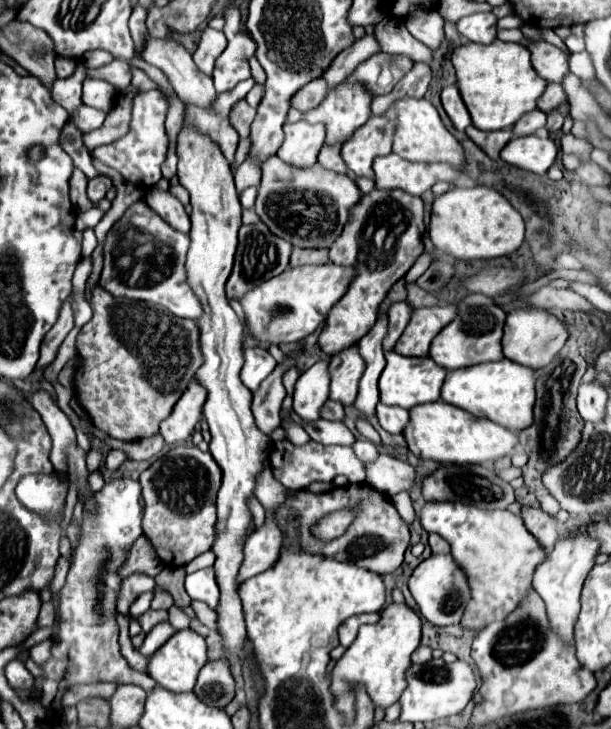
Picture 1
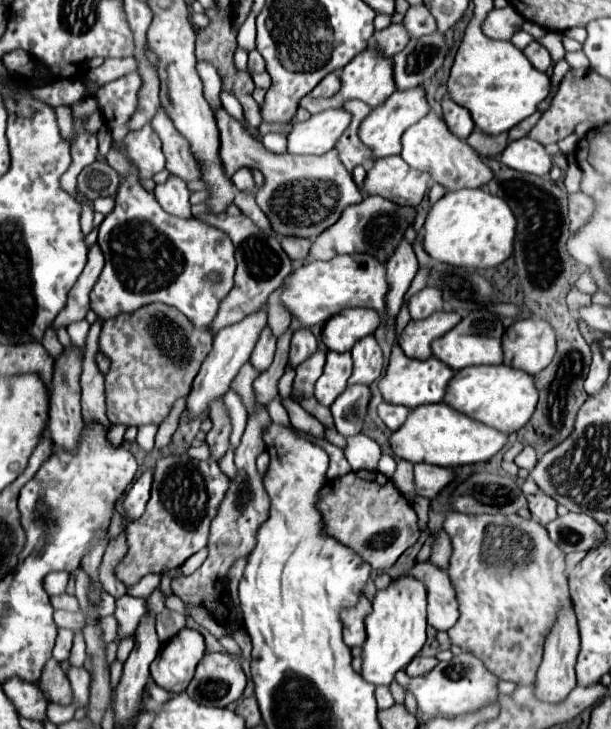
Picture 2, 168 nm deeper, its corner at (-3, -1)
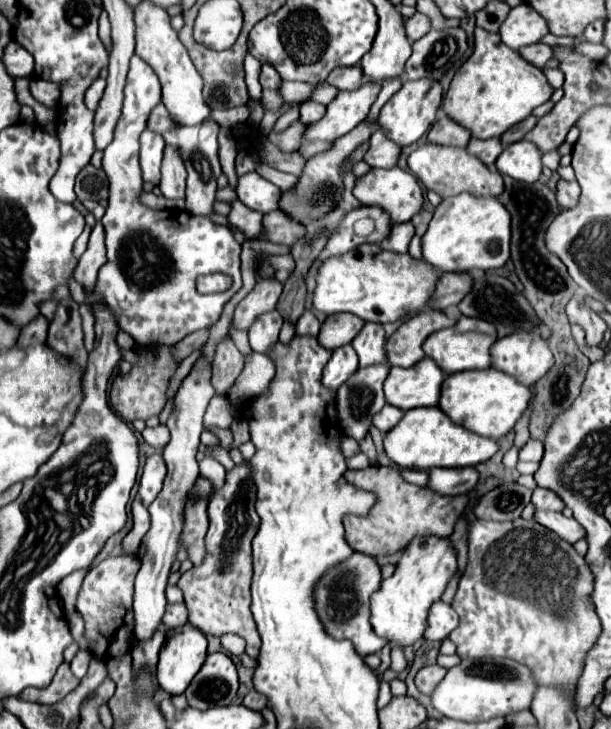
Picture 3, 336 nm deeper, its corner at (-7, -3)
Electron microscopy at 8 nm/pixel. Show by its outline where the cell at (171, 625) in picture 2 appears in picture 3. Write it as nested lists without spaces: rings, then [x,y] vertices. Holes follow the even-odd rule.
[[[180,603],[180,605],[168,605],[162,623],[166,625],[166,629],[176,629],[176,627],[186,625],[188,623],[188,611],[186,611],[184,603]]]

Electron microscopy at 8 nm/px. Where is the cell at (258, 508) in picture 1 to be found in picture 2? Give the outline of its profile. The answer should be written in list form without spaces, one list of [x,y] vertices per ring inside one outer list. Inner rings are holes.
[[[230,449],[226,452],[224,457],[221,459],[220,468],[222,472],[230,479],[234,479],[237,473],[236,466],[234,465],[234,450]]]

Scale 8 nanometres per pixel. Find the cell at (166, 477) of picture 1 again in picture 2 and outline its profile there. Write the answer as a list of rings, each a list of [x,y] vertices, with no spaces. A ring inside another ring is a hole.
[[[222,397],[220,401],[212,401],[210,419],[214,427],[206,435],[206,441],[212,449],[208,461],[196,461],[190,459],[186,453],[182,453],[182,455],[164,457],[156,463],[152,497],[146,505],[144,515],[126,527],[128,553],[114,569],[116,579],[122,581],[126,587],[132,587],[148,573],[166,573],[170,569],[176,569],[198,549],[206,547],[210,521],[230,485],[230,479],[218,467],[220,457],[230,447],[228,437],[232,431],[228,409]]]

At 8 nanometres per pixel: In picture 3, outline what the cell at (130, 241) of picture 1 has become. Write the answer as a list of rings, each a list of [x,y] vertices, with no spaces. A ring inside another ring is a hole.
[[[132,57],[130,61],[130,71],[124,87],[124,107],[120,121],[114,131],[114,141],[104,149],[102,157],[102,167],[108,171],[108,181],[110,181],[110,197],[108,197],[108,207],[106,215],[102,217],[104,233],[106,233],[106,247],[108,247],[108,261],[102,265],[98,273],[98,281],[94,287],[94,299],[104,307],[110,309],[112,317],[116,319],[118,327],[126,333],[130,333],[136,343],[140,345],[154,345],[154,343],[178,343],[186,335],[214,325],[220,315],[224,305],[234,297],[234,293],[242,287],[242,275],[240,275],[240,243],[236,243],[232,231],[228,227],[212,223],[208,217],[198,217],[188,211],[180,209],[150,209],[140,203],[142,195],[142,171],[140,171],[140,161],[138,161],[138,137],[146,129],[146,119],[150,111],[158,105],[160,101],[160,81],[152,67],[144,63],[140,57]],[[206,273],[226,273],[232,277],[232,287],[224,293],[212,293],[212,295],[202,295],[196,291],[196,277],[206,275]]]

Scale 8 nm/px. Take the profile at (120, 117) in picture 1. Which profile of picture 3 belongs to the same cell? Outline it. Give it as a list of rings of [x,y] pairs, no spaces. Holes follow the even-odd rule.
[[[158,103],[158,105],[152,109],[150,117],[148,117],[148,125],[146,125],[146,129],[160,133],[160,131],[166,131],[166,129],[172,129],[175,126],[176,123],[169,117],[168,111],[164,109],[164,105]]]

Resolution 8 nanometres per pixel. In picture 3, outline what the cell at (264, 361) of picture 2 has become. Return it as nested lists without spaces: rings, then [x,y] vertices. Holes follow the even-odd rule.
[[[270,311],[270,313],[260,315],[260,319],[256,319],[256,323],[248,331],[252,349],[256,353],[268,355],[272,351],[272,347],[278,343],[278,333],[282,329],[282,323],[284,321],[278,311]]]

